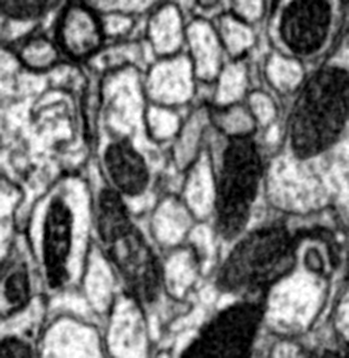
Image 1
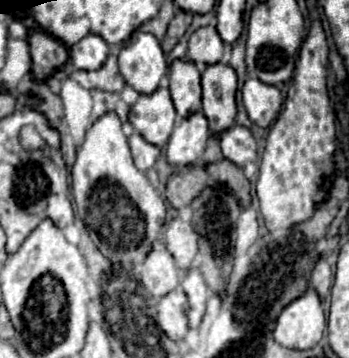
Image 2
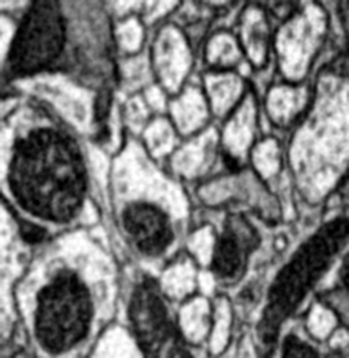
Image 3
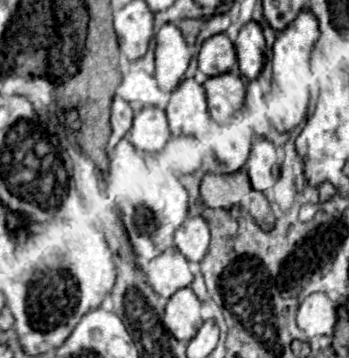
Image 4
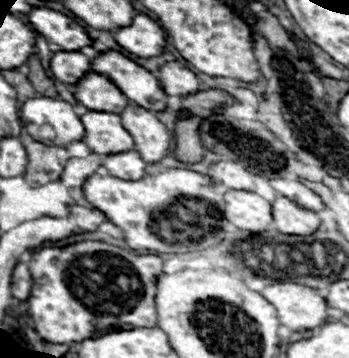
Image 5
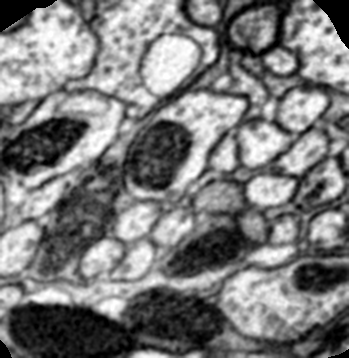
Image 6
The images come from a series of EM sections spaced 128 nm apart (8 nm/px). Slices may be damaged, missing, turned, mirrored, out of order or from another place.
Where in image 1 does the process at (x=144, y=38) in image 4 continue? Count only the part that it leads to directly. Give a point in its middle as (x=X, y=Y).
(x=117, y=24)

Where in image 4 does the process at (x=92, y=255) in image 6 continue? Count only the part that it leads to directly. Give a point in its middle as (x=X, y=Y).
(x=182, y=316)

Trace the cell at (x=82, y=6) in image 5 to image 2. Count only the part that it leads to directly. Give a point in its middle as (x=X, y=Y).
(x=277, y=29)

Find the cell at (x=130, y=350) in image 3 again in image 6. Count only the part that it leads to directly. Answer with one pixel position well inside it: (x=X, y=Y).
(x=48, y=197)

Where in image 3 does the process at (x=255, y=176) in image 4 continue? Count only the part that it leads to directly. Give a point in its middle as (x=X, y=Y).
(x=265, y=155)

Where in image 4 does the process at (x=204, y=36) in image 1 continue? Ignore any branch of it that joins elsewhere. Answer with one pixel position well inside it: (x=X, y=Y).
(x=225, y=94)

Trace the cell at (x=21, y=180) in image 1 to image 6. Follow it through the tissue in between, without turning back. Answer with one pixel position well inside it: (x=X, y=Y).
(x=129, y=18)

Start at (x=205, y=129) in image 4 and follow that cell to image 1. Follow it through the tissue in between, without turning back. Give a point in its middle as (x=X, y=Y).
(x=170, y=82)

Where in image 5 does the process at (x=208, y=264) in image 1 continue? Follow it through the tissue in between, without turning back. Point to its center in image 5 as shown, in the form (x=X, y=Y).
(x=297, y=191)

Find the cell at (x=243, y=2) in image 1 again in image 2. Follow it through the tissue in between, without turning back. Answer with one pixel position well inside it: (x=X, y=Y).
(x=206, y=47)

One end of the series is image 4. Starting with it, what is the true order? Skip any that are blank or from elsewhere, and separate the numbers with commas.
4, 3, 5, 2, 6, 1

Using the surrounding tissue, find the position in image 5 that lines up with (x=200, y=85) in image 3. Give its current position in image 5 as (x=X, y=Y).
(x=96, y=108)

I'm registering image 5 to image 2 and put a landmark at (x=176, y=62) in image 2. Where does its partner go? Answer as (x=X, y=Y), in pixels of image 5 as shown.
(x=61, y=92)

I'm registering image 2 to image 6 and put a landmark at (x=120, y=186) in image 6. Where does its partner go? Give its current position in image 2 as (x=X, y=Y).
(x=118, y=255)

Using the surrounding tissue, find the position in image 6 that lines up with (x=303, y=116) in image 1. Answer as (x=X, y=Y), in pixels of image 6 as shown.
(x=306, y=265)

